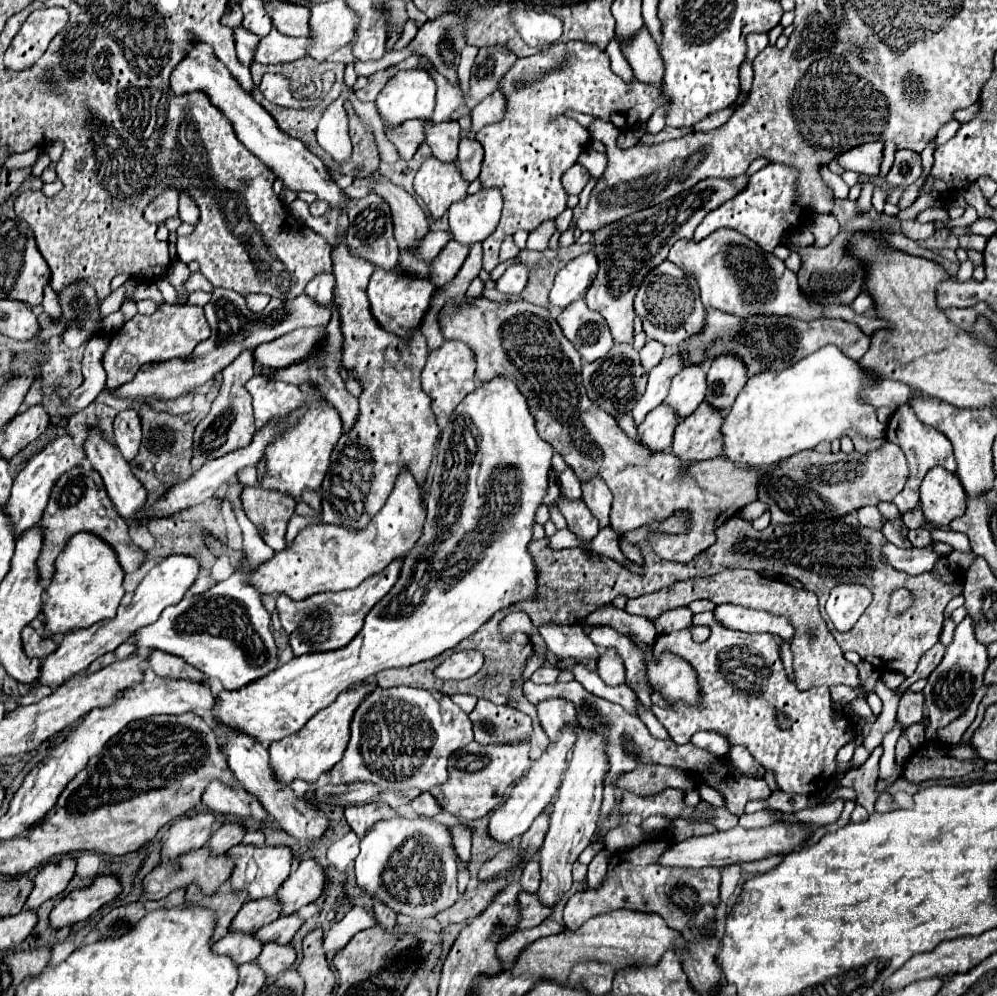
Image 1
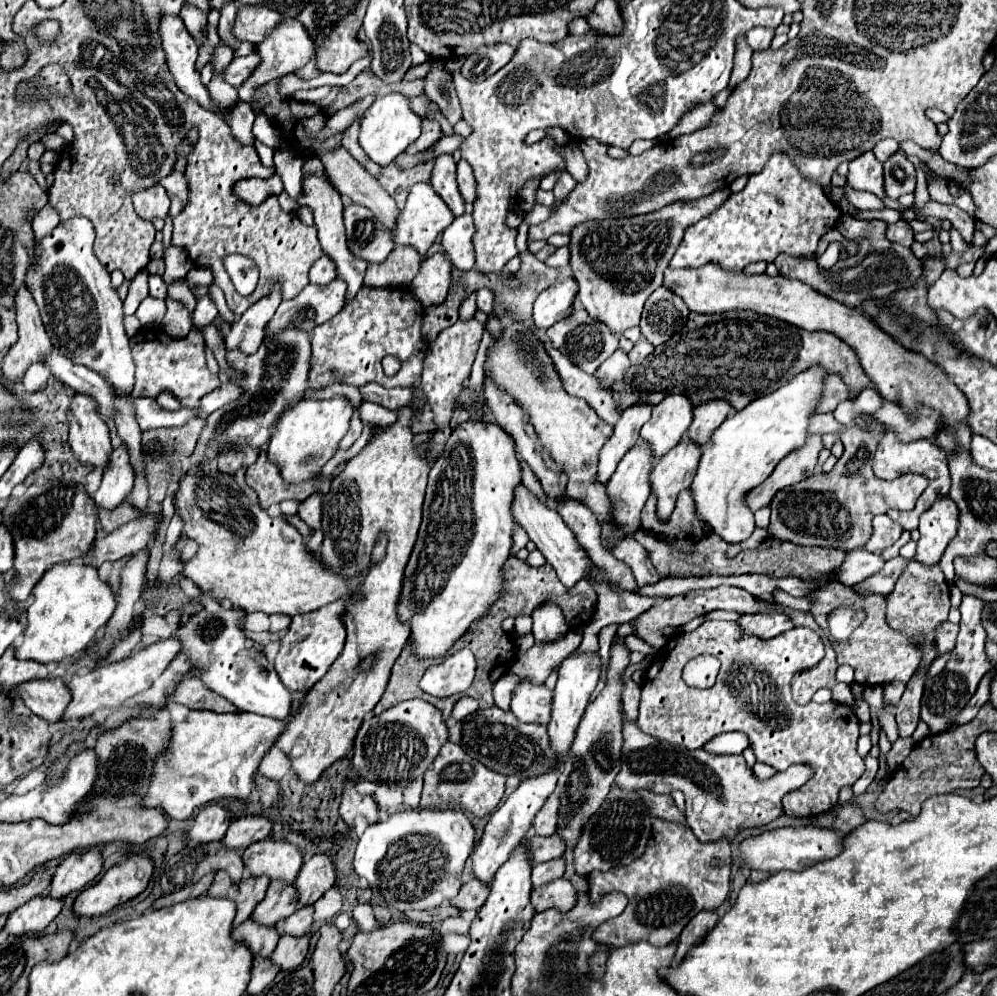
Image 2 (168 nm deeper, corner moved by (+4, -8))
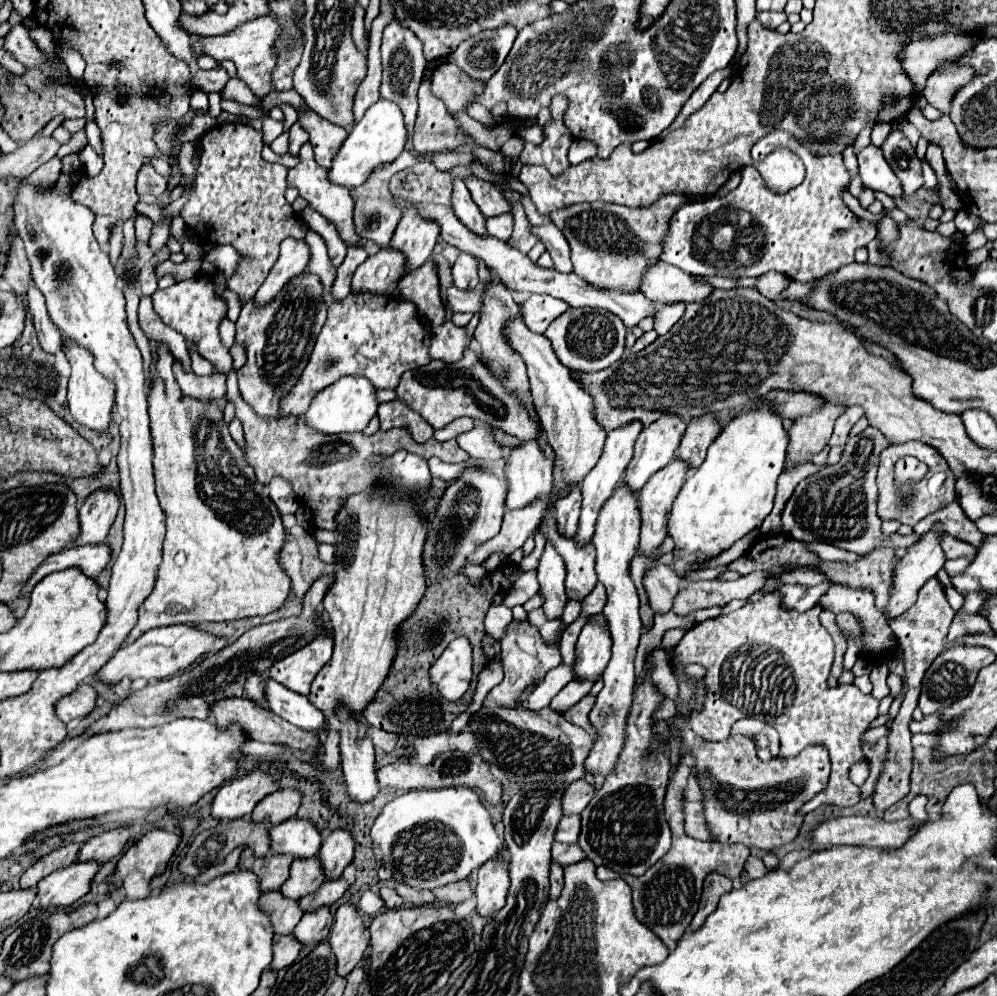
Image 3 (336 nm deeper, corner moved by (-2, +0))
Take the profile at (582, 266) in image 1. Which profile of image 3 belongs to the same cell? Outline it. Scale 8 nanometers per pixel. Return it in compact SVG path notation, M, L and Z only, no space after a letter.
M530 295L522 303L522 317L528 329L536 333L544 333L546 327L568 309L570 305L566 301L556 299L552 295Z

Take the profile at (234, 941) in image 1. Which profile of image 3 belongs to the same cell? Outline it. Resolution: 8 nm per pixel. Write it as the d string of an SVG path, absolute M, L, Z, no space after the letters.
M270 891L260 897L260 909L270 917L274 933L290 935L300 917L304 915L298 907L298 901L286 899L280 895L280 891Z

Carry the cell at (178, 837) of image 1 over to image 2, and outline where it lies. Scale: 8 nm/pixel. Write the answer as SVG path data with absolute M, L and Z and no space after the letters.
M210 803L204 809L200 809L200 813L194 819L194 827L188 833L188 839L194 841L202 841L202 843L210 843L210 841L218 841L226 835L226 829L230 825L230 811L224 809L222 805Z

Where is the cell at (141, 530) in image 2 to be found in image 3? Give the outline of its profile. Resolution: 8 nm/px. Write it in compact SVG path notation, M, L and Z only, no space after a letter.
M96 543L96 545L80 545L80 547L68 547L60 553L54 553L52 557L48 557L40 567L38 573L34 573L30 577L30 581L26 583L26 589L32 589L40 579L44 579L46 575L60 571L60 569L68 569L72 565L84 569L84 573L88 573L90 577L98 577L104 567L110 563L112 559L112 549L110 545L104 543Z

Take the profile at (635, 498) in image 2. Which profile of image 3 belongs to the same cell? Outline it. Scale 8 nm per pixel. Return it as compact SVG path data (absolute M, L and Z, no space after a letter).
M624 481L614 489L610 499L600 509L600 515L596 521L596 533L592 539L596 551L598 551L598 557L596 557L598 581L608 591L608 603L604 607L602 615L606 617L608 631L612 635L612 659L602 675L604 689L598 693L594 709L588 715L598 737L584 761L584 771L586 771L584 779L590 781L594 787L596 787L598 779L606 779L610 773L614 773L614 769L618 765L620 751L626 741L626 721L630 715L634 689L636 689L634 657L636 657L638 639L642 633L642 621L638 615L640 599L638 599L636 587L628 575L628 567L630 567L632 557L636 555L638 541L640 541L640 495L636 491L632 491Z

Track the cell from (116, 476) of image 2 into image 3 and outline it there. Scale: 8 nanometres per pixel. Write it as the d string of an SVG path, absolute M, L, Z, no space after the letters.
M96 489L80 505L80 537L74 545L104 541L116 513L120 509L120 495L116 489Z

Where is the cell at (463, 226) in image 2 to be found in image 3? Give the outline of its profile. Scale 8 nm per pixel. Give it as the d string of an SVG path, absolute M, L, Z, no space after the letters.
M462 251L452 267L452 275L454 275L454 285L458 289L476 287L478 285L478 257Z

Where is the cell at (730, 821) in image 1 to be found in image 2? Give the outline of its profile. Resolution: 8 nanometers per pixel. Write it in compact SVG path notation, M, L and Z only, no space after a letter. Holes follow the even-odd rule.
M656 819L654 827L652 827L652 839L648 841L646 853L640 859L636 859L628 867L618 867L618 869L606 871L606 873L594 871L588 875L590 897L600 899L604 893L610 893L610 891L622 891L628 897L628 907L624 909L624 913L602 923L596 929L594 939L598 943L602 941L602 943L612 945L612 947L622 947L622 945L628 945L632 941L634 943L648 941L654 947L666 947L674 939L678 939L684 925L696 913L700 913L704 909L716 909L724 903L724 899L728 897L728 891L730 891L730 871L732 871L732 855L730 855L730 843L728 841L700 843L688 827ZM716 859L722 861L722 865L714 865Z

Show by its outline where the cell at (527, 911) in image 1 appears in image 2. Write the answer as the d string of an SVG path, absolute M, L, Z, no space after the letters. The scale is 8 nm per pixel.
M554 879L538 889L532 889L530 899L536 911L546 911L546 909L568 911L576 903L576 891L568 879Z

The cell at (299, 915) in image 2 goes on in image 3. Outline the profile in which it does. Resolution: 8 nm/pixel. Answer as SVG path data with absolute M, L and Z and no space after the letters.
M336 879L336 881L326 881L322 883L322 887L312 893L308 899L302 901L302 911L310 913L310 911L318 911L322 907L330 907L334 901L338 901L344 891L348 889L348 883L344 879Z

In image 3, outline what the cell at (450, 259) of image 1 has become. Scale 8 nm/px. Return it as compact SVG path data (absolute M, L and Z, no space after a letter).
M426 261L420 269L404 275L398 285L398 293L400 297L408 297L408 301L416 301L416 307L420 307L420 313L428 317L432 327L446 321L446 305L440 297L438 267L434 261Z

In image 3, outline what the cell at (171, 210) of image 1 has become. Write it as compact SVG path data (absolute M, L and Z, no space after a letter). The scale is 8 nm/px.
M150 163L144 165L144 169L140 169L138 183L136 183L136 191L140 195L150 193L154 197L162 197L166 193L166 189L168 189L168 181L162 175L158 175Z

